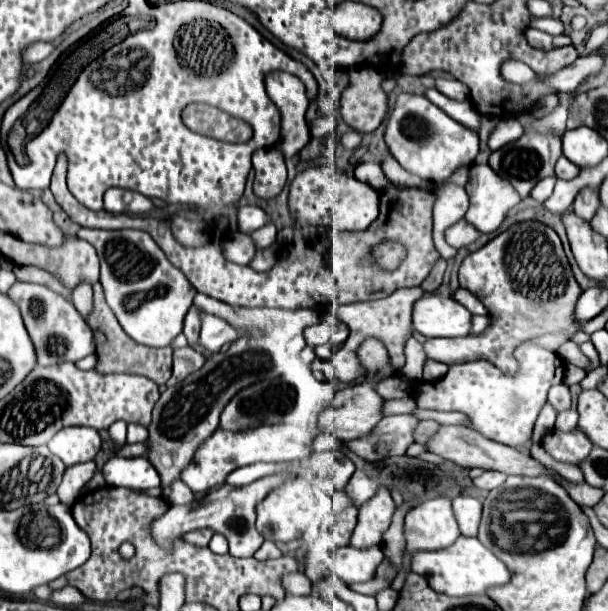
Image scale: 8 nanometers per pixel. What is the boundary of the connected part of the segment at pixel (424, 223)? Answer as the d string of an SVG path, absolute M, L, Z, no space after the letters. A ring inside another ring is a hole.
M394 183L384 185L384 189L378 189L378 193L380 193L380 215L366 231L358 233L358 253L370 253L370 249L374 245L392 239L392 241L400 241L406 245L408 257L392 273L378 271L368 261L366 263L368 271L358 273L358 301L382 299L382 297L388 297L396 289L420 285L420 281L424 281L424 277L428 277L432 265L440 259L440 255L434 247L434 241L432 241L432 207L436 201L436 193L430 189L396 187Z

